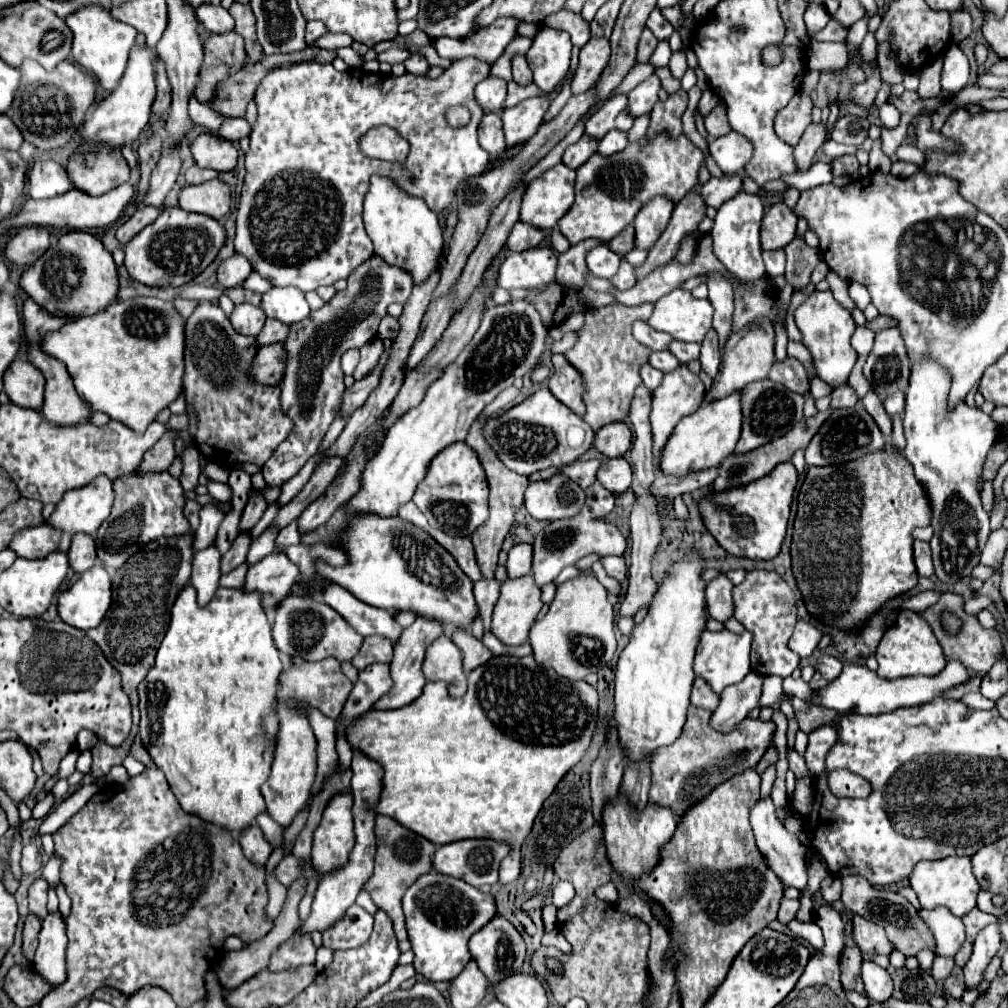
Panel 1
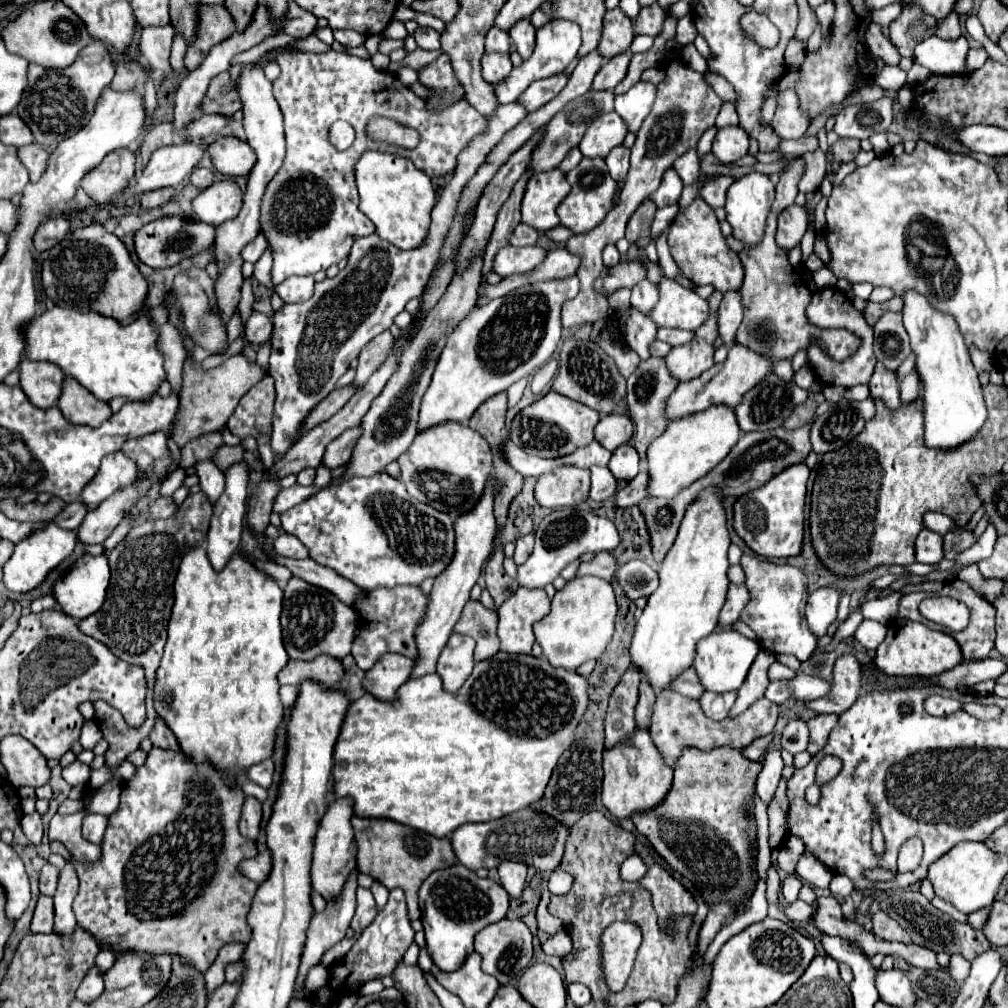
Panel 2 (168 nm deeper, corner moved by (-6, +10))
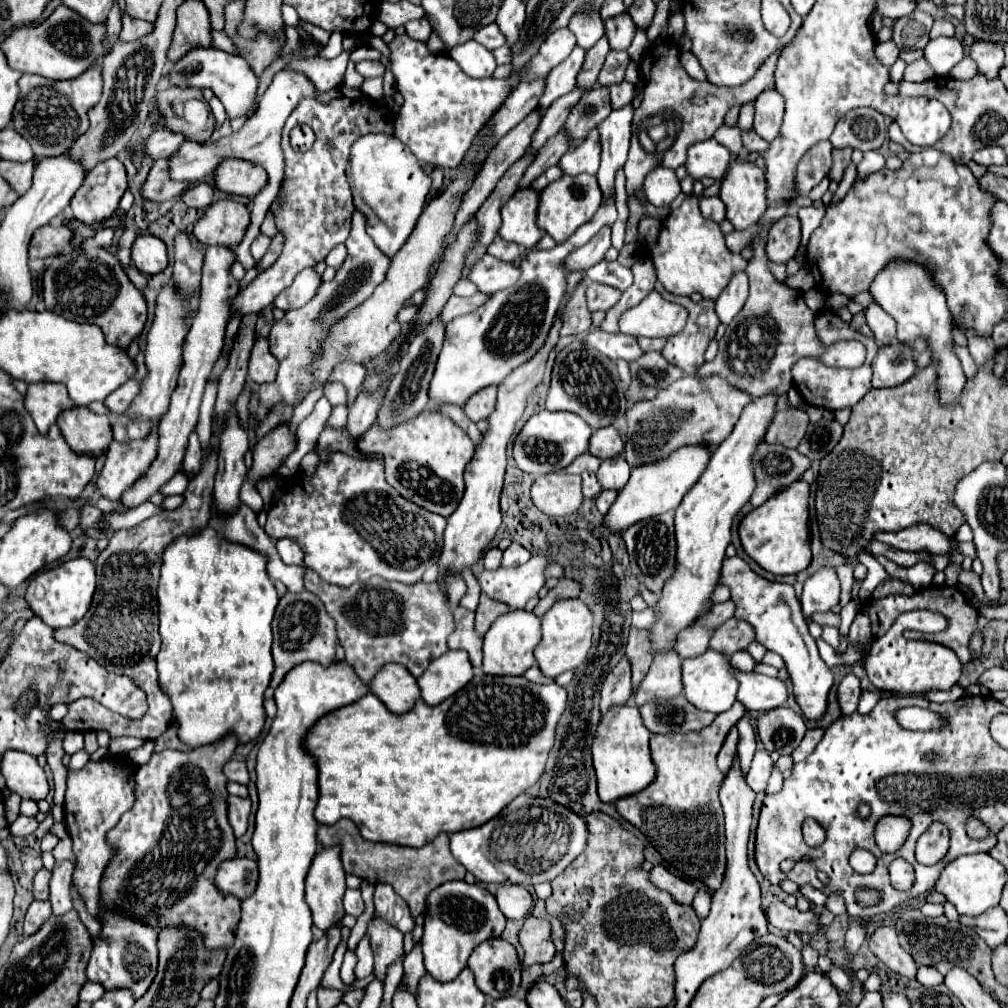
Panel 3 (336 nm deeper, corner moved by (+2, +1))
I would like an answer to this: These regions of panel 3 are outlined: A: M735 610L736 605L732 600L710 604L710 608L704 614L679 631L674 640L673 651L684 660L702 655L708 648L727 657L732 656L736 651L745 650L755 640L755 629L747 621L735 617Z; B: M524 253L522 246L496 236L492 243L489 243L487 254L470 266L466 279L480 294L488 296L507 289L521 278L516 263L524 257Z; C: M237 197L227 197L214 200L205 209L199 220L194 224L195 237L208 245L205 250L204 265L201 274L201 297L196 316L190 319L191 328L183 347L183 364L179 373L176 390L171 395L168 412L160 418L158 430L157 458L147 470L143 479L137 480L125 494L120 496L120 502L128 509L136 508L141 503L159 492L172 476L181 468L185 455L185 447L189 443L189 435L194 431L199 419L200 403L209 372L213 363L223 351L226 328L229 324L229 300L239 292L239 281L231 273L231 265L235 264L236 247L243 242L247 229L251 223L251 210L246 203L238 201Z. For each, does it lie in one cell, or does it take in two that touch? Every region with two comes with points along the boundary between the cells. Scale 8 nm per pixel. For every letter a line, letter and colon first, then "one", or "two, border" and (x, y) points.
A: two, border (734, 616), (732, 615), (711, 635), (708, 642), (709, 647)
B: two, border (487, 254), (489, 253), (499, 260), (515, 264)
C: two, border (208, 246), (221, 245), (234, 250)

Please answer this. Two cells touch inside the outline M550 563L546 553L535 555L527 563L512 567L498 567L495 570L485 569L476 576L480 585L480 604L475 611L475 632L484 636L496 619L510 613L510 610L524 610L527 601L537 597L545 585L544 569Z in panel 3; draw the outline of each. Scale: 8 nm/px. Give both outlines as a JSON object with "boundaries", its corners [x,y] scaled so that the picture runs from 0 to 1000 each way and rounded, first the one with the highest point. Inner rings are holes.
{"boundaries":[[[[542,549],[508,563],[481,564],[472,571],[477,589],[500,598],[507,605],[520,605],[523,596],[533,592],[541,580],[540,564],[546,559]]],[[[477,589],[476,599],[471,606],[471,627],[473,630],[480,631],[492,614],[506,608],[507,603],[500,598],[492,597],[483,590]]]]}

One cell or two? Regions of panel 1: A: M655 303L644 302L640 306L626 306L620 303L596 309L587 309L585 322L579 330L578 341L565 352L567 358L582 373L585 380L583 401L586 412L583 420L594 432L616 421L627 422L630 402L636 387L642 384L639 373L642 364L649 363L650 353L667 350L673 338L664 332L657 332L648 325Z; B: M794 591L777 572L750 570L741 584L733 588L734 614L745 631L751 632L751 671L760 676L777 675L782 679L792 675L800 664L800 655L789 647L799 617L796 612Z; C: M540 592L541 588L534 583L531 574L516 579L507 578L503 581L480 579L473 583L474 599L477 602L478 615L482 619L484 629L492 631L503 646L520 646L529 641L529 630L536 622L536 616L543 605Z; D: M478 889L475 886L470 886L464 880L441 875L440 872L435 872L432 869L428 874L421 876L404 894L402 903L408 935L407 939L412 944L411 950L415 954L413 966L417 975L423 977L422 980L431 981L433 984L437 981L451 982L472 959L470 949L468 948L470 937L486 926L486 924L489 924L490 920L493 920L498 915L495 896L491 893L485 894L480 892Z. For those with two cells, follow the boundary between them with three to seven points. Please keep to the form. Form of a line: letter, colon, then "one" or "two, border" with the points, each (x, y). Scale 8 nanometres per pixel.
A: two, border (646, 321), (636, 319), (631, 324), (631, 334), (638, 341), (653, 350)
B: one
C: two, border (503, 581), (492, 610), (491, 630)
D: one

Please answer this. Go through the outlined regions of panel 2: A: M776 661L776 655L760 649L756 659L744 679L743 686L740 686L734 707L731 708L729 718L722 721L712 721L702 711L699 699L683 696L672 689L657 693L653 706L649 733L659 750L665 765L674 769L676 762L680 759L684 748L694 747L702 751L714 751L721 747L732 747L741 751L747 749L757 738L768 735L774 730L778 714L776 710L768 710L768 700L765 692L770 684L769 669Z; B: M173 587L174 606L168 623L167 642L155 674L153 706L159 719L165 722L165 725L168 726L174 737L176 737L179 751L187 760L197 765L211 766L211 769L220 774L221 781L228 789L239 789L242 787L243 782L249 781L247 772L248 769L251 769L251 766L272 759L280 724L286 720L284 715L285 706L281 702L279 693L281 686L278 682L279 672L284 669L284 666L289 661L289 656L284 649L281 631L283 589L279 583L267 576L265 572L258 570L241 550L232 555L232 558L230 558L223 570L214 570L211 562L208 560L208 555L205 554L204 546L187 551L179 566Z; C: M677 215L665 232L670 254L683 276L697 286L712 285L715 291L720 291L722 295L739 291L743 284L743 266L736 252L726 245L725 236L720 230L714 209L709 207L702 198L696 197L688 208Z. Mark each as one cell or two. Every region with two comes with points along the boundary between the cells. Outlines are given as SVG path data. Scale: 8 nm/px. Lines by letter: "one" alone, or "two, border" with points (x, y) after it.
A: two, border (764, 697), (756, 699), (744, 711), (729, 717)
B: one
C: one

